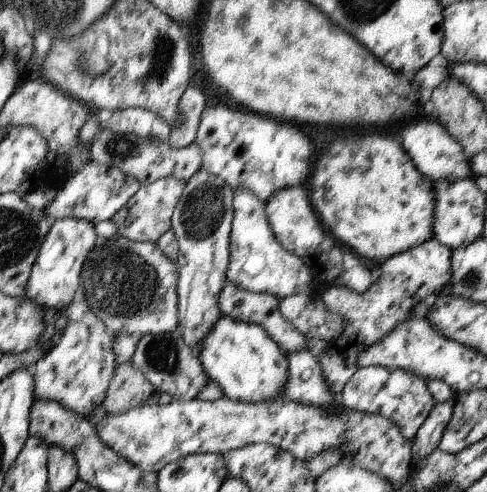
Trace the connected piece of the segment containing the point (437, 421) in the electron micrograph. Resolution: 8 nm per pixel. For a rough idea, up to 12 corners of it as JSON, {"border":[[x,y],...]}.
{"border":[[454,398],[436,403],[412,440],[411,474],[439,448]]}

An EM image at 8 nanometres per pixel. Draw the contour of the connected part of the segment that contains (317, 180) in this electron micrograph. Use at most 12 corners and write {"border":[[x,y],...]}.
{"border":[[346,134],[316,160],[313,210],[380,262],[433,237],[433,180],[400,142]]}

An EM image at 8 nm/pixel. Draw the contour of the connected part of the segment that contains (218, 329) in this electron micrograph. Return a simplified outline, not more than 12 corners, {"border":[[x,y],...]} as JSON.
{"border":[[222,314],[199,343],[225,397],[282,399],[287,356],[253,323]]}

